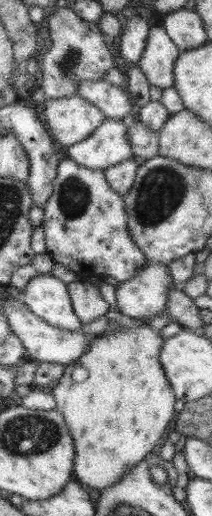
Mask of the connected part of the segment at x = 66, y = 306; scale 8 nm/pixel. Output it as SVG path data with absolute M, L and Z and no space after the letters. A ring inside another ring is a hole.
M51 273L35 277L22 290L20 299L49 325L65 331L82 331L82 322L74 313L67 285Z

